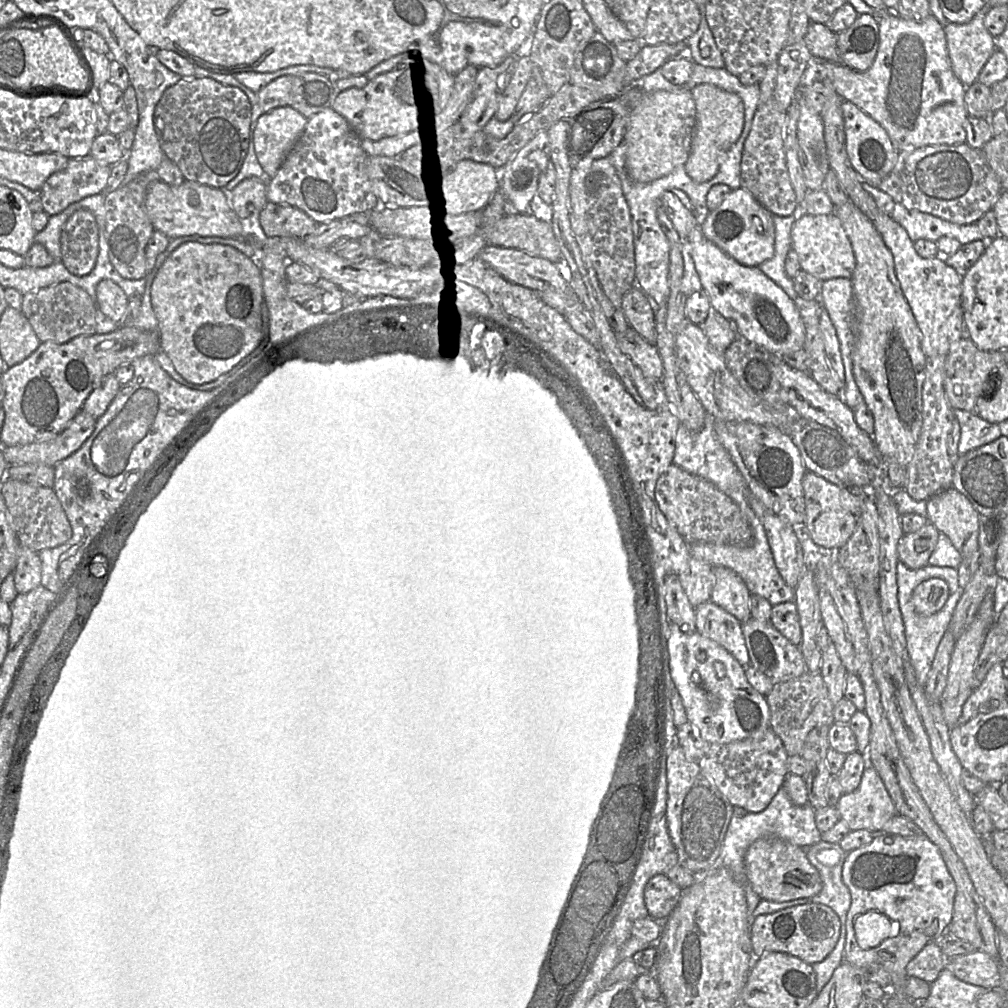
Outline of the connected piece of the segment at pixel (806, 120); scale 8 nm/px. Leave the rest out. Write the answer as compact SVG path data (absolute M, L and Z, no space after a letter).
M802 85L797 88L796 99L798 99L800 115L797 122L797 151L799 161L803 170L804 181L808 191L814 191L823 187L827 172L831 169L827 155L824 138L824 125L820 114L810 111L802 96Z

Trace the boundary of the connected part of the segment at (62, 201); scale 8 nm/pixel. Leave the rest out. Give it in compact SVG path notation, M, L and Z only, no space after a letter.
M92 156L71 158L64 169L50 175L40 189L43 211L56 215L70 204L104 193L111 167Z

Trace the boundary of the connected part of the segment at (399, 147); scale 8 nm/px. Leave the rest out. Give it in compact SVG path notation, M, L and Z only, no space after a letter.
M431 120L424 125L399 136L384 138L378 141L361 139L361 146L368 155L398 157L414 144L430 135Z

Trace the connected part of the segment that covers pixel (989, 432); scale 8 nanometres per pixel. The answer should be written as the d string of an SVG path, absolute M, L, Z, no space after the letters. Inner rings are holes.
M954 409L954 416L960 425L959 455L989 444L1003 436L997 423L990 423L975 412Z

